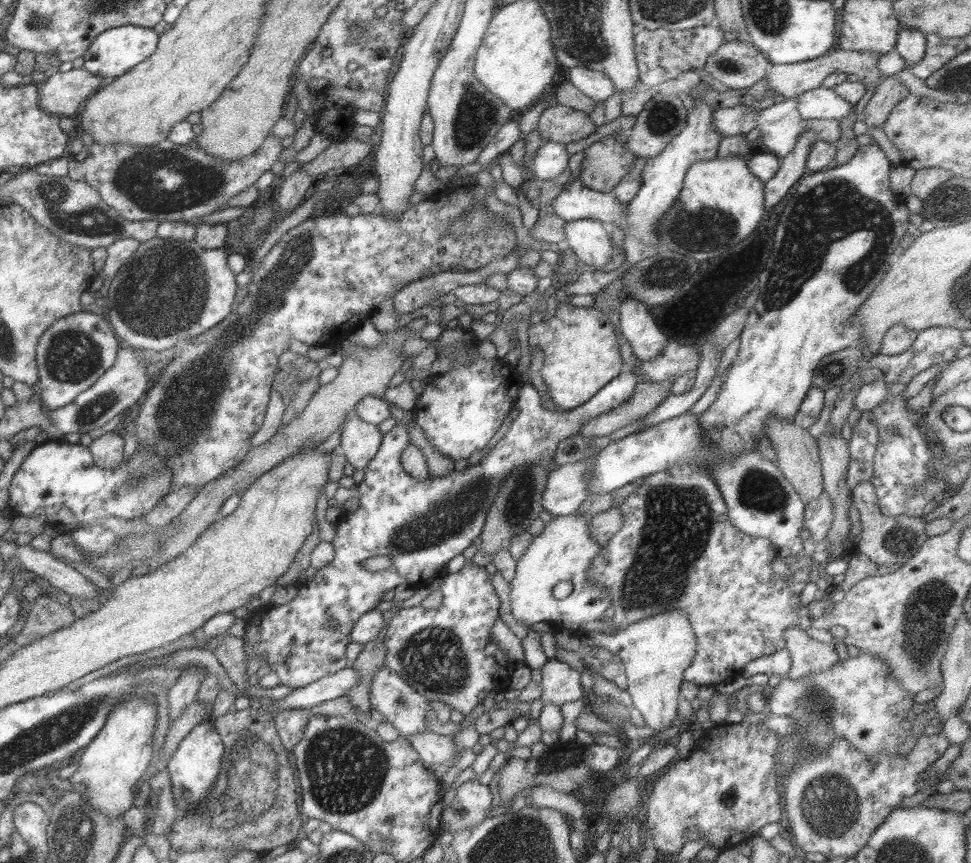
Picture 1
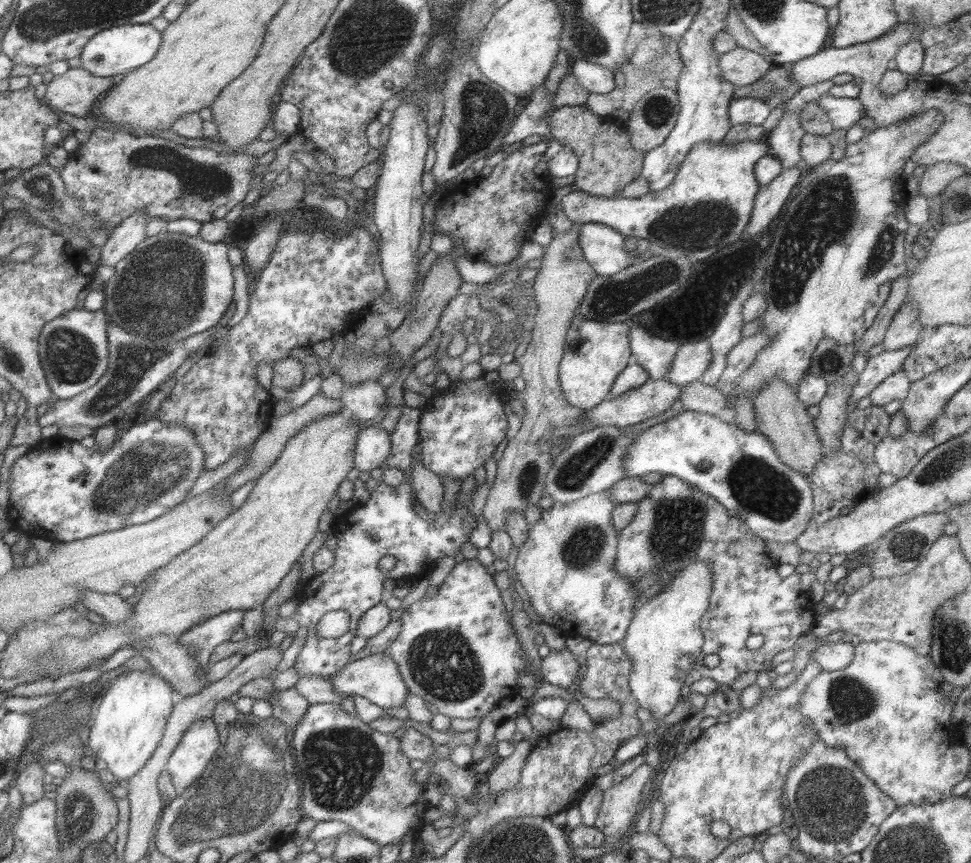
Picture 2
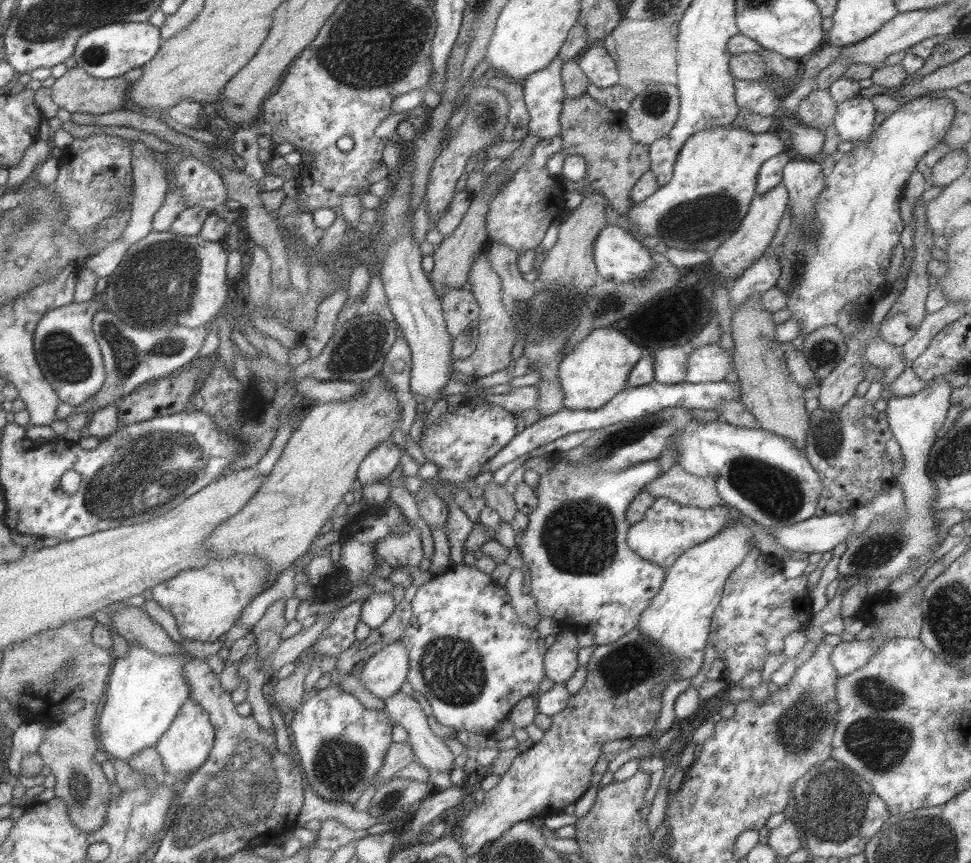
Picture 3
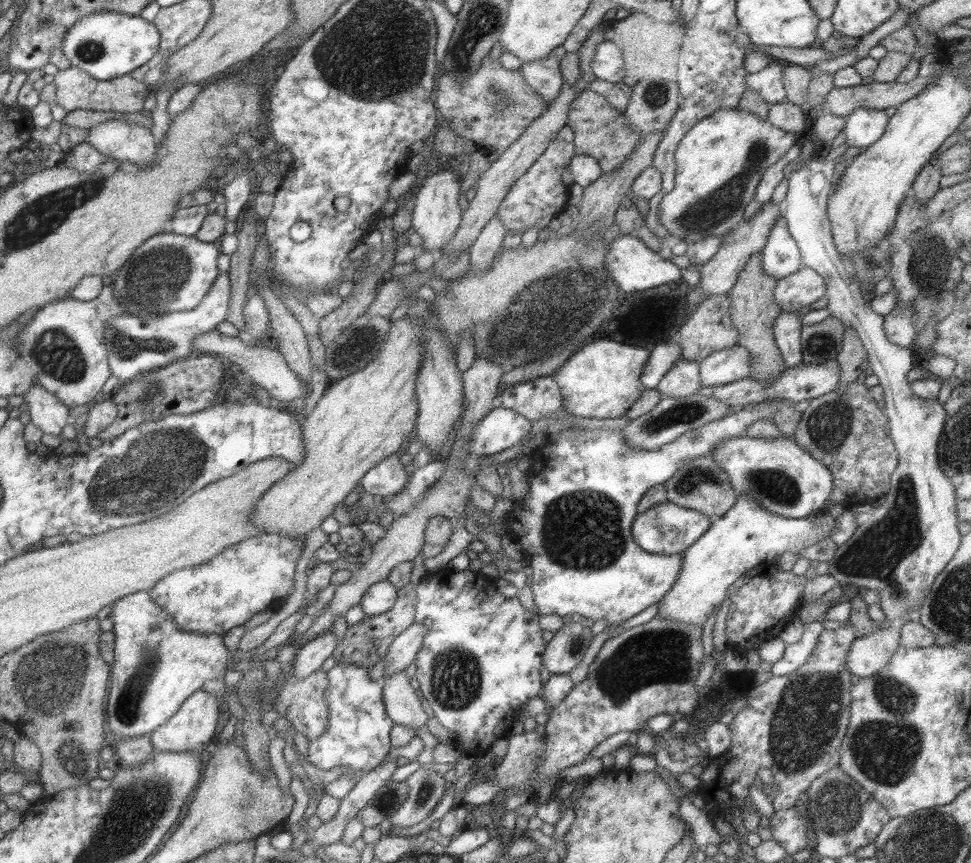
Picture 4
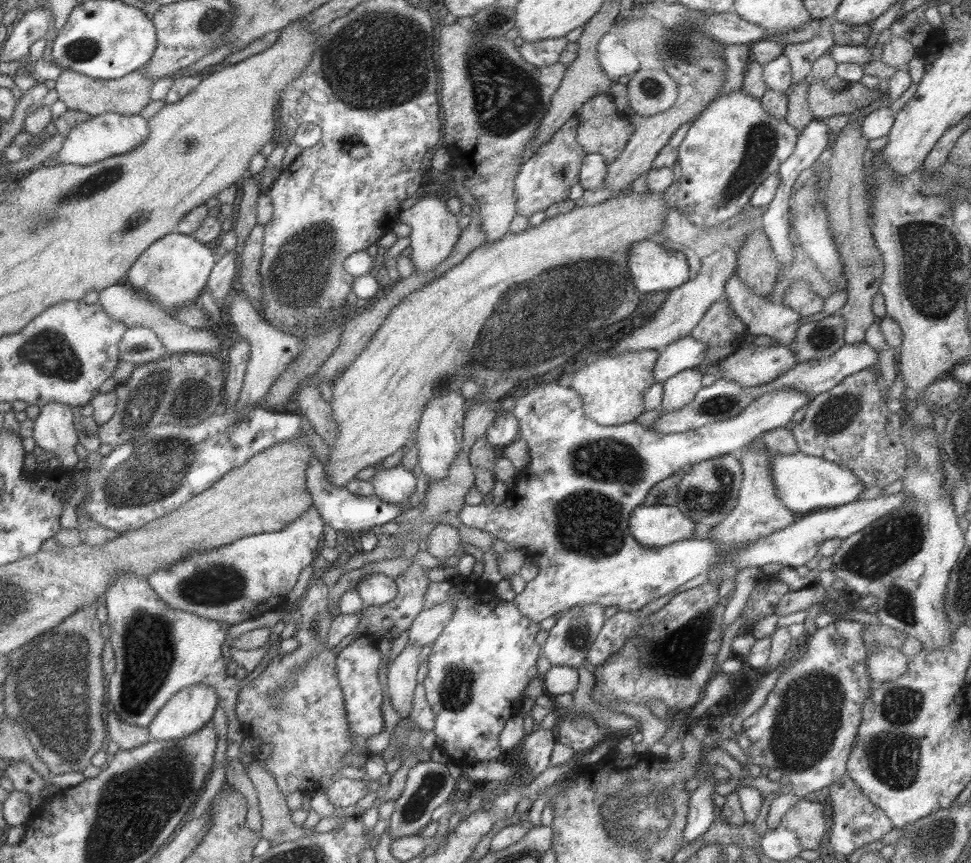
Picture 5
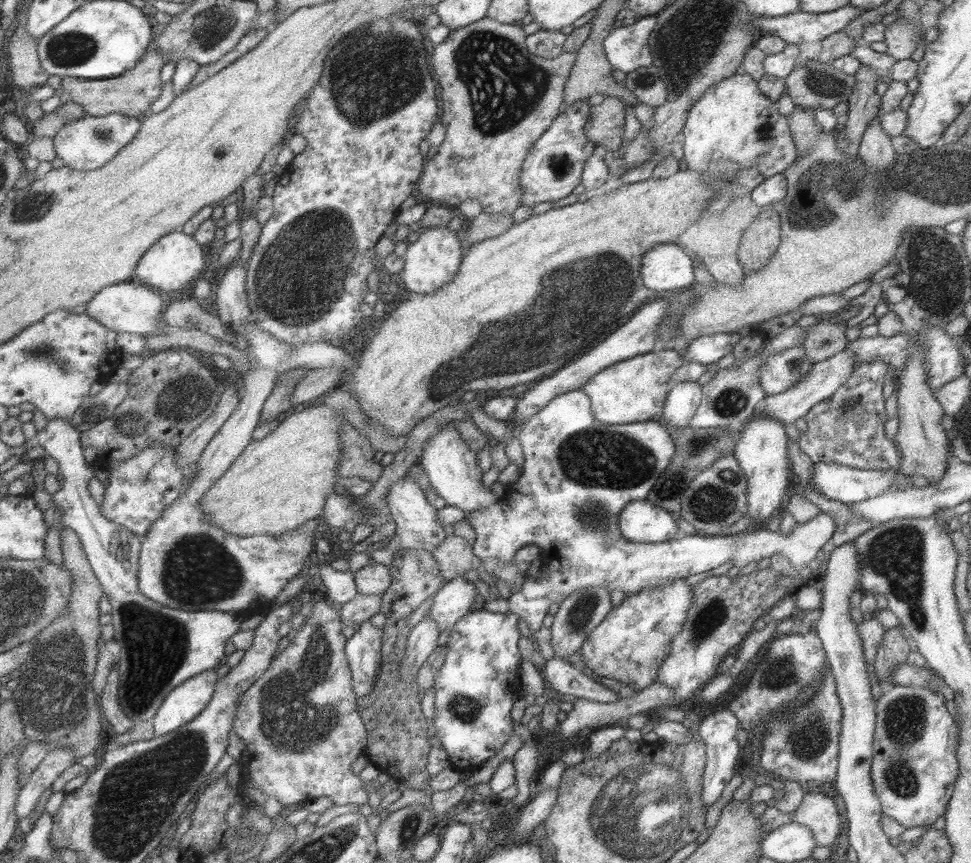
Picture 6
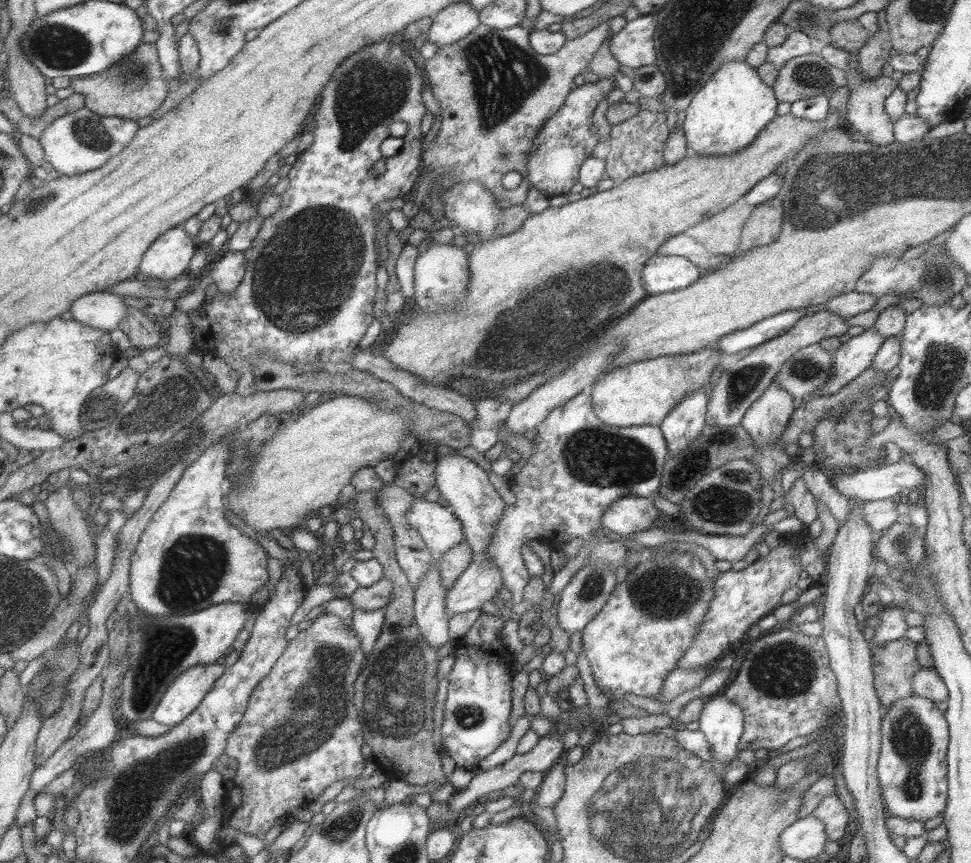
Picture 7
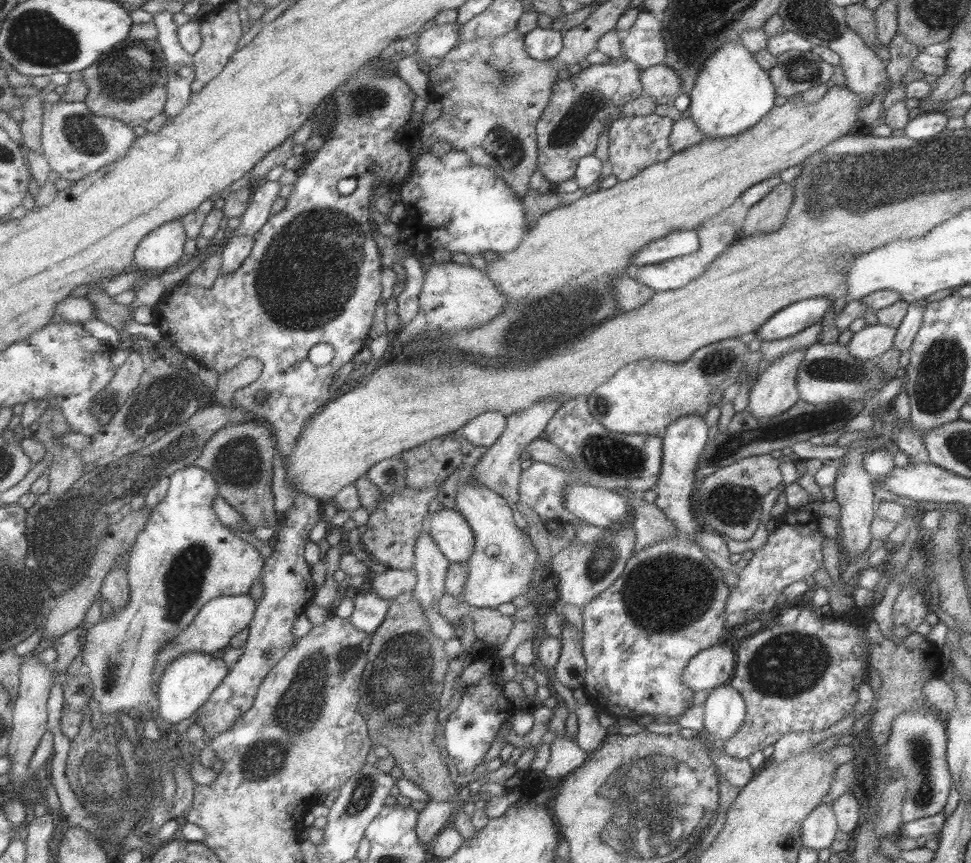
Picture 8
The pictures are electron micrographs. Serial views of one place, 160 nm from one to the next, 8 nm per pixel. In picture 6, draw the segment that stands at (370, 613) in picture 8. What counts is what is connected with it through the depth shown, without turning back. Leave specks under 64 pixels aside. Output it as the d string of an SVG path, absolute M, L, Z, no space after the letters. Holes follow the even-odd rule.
M369 619L360 622L359 628L345 641L344 654L352 678L352 691L356 698L372 691L379 672L382 631Z

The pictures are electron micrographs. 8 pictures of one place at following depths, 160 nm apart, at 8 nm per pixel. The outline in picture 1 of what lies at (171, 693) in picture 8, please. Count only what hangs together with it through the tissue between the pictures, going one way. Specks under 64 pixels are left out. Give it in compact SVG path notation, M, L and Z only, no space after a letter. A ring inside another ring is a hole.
M197 723L179 742L177 750L170 756L166 769L170 776L172 796L175 799L179 816L185 810L204 799L218 775L223 743L217 731L209 723Z

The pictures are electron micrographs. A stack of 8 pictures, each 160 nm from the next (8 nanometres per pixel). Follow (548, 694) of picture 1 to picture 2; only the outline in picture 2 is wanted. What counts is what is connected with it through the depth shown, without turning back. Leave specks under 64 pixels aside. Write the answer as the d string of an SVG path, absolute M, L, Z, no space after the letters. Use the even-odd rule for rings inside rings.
M569 649L552 650L541 660L541 678L566 689L577 678L580 665L573 659Z

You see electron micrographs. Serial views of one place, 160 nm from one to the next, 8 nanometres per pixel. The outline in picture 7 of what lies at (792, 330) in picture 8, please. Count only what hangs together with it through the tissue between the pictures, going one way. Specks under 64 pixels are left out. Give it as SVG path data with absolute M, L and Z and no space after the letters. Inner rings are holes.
M805 308L773 314L773 316L761 319L743 330L733 331L722 336L713 345L720 350L722 355L735 354L743 349L752 349L783 334L805 315Z

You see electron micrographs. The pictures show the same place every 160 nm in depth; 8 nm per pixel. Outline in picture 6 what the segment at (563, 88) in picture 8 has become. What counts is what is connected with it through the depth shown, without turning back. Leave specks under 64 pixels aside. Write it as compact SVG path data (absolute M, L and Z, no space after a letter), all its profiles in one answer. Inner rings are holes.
M579 99L568 104L529 147L519 173L519 186L522 190L521 205L533 207L540 202L554 202L565 198L581 183L583 165L596 146L584 133L591 107L587 99Z

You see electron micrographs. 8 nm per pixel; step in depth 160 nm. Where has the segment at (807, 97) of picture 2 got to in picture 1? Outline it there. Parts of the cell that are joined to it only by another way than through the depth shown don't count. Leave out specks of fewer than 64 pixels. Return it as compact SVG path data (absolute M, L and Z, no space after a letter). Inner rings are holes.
M793 97L758 110L756 128L760 130L762 149L780 158L791 152L803 131L797 103Z

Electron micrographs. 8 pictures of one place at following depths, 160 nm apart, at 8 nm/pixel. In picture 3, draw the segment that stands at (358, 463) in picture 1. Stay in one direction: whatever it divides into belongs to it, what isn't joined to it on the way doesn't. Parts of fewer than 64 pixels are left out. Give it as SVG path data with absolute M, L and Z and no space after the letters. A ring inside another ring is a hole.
M391 440L379 443L359 464L356 479L363 485L387 478L399 463L399 455L400 448L397 448Z

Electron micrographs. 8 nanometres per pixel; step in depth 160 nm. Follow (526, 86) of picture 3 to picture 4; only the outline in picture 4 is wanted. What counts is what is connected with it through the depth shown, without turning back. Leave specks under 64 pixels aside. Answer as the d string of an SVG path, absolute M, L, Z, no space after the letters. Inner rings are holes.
M557 46L543 58L524 62L520 66L525 82L539 95L548 106L556 97L564 83L560 71L560 60L566 53L562 46Z

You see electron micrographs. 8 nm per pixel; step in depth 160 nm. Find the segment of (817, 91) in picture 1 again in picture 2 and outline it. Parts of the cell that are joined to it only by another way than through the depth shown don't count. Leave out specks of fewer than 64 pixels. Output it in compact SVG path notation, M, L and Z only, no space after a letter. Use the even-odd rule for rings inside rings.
M826 93L818 98L818 103L835 130L851 128L864 114L858 97L835 97Z

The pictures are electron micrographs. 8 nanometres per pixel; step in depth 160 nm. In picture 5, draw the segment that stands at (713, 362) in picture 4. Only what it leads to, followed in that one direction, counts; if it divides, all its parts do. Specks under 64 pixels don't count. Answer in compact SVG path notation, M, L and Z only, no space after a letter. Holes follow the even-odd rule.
M785 345L755 346L735 350L722 360L717 367L717 379L749 388L771 383L779 376L789 371L798 363L794 350Z

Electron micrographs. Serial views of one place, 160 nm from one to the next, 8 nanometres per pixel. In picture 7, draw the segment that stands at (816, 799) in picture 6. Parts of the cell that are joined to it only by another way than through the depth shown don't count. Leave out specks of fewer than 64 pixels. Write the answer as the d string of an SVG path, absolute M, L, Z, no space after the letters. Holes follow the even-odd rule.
M837 795L823 797L811 815L824 824L828 840L835 841L843 836L847 820L849 820L847 810Z

